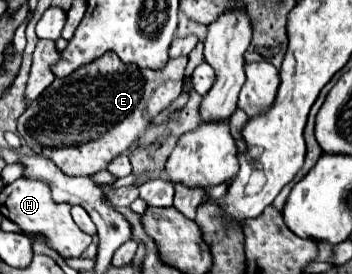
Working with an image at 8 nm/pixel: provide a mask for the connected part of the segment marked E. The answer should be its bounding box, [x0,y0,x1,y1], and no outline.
[17,53,187,175]

